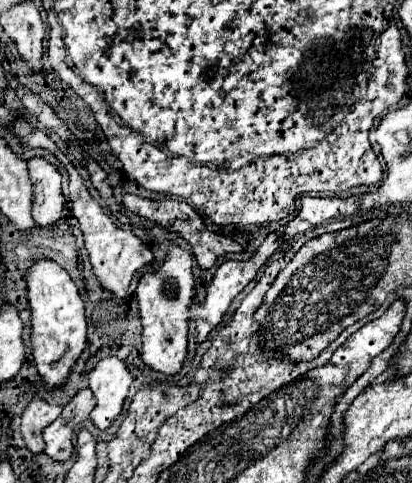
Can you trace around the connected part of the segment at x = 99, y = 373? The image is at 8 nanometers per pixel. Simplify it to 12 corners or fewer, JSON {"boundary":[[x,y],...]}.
{"boundary":[[119,357],[89,373],[91,421],[107,429],[121,413],[131,373]]}

